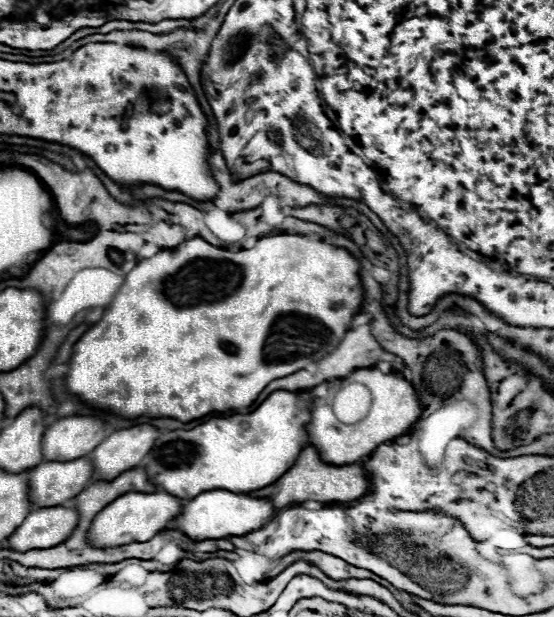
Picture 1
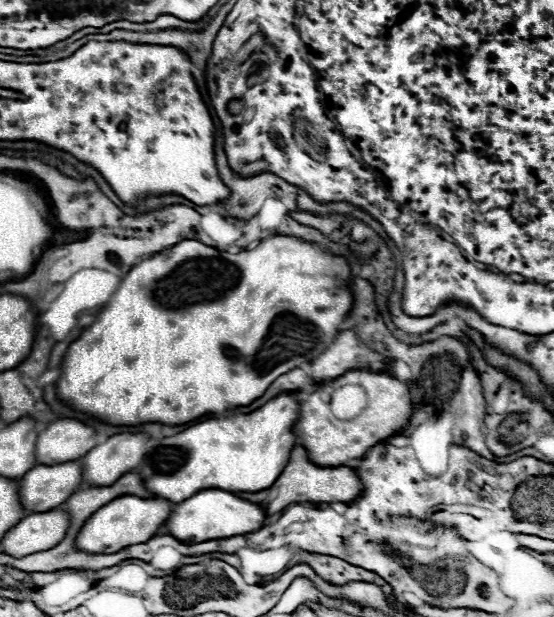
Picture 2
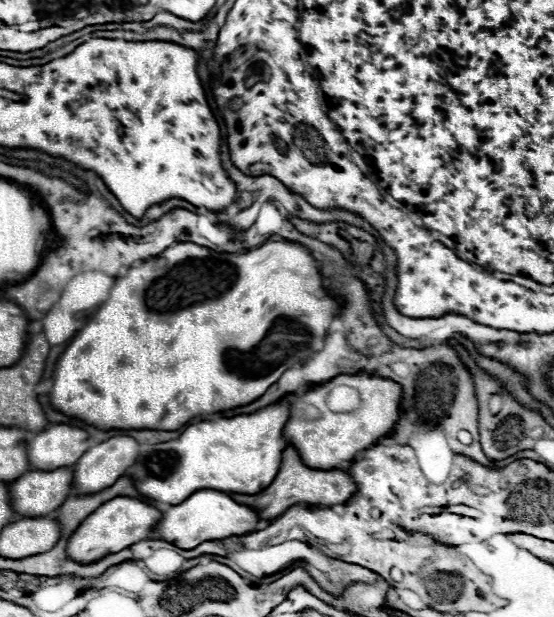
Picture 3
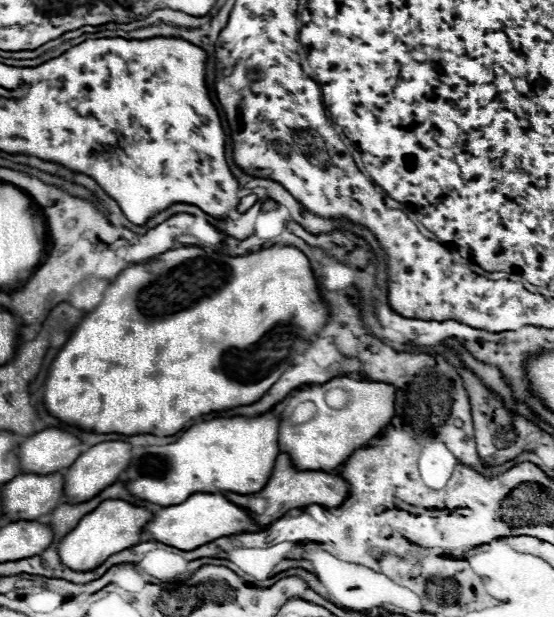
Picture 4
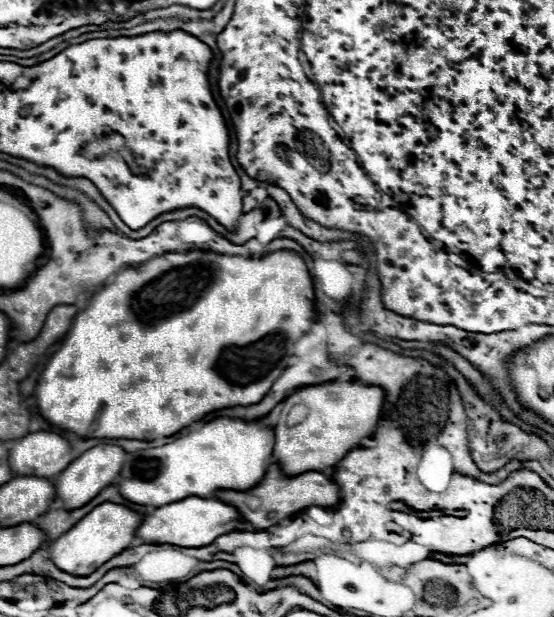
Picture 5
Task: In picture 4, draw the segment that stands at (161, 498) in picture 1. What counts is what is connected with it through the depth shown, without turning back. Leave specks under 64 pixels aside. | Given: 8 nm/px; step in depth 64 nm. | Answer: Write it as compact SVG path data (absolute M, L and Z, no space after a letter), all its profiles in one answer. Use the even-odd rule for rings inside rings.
M104 500L104 504L96 508L96 512L84 516L84 520L80 520L80 524L68 536L64 536L58 548L60 560L62 564L68 564L68 568L76 568L76 570L96 568L96 564L102 564L108 556L138 544L144 526L152 518L154 514L144 506L134 506L124 500Z

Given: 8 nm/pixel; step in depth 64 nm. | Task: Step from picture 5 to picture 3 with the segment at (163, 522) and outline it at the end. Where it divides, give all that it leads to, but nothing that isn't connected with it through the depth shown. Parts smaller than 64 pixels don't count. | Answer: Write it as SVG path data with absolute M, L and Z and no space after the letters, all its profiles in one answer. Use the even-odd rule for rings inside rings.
M198 490L190 498L186 498L182 504L170 506L164 512L162 520L156 524L154 532L162 540L168 540L168 542L176 544L178 548L190 550L206 540L220 540L220 538L228 538L228 536L242 536L242 534L254 532L258 522L260 522L260 516L254 508L234 502L226 492Z

